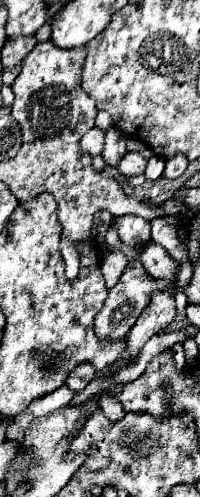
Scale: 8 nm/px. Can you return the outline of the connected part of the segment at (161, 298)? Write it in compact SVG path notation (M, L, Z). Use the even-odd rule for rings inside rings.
M153 292L149 306L145 312L139 316L137 324L133 330L127 334L127 350L125 354L139 354L143 344L165 330L177 316L177 306L175 306L175 296L171 292Z

